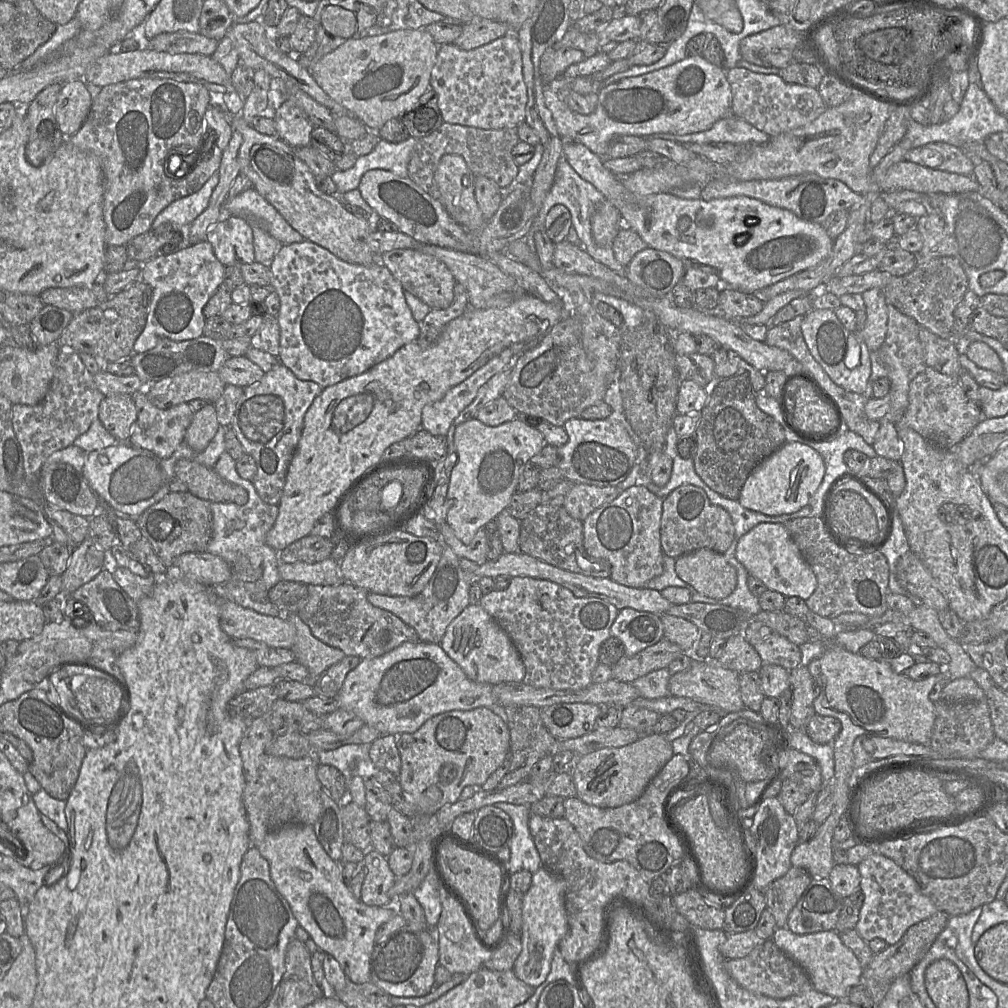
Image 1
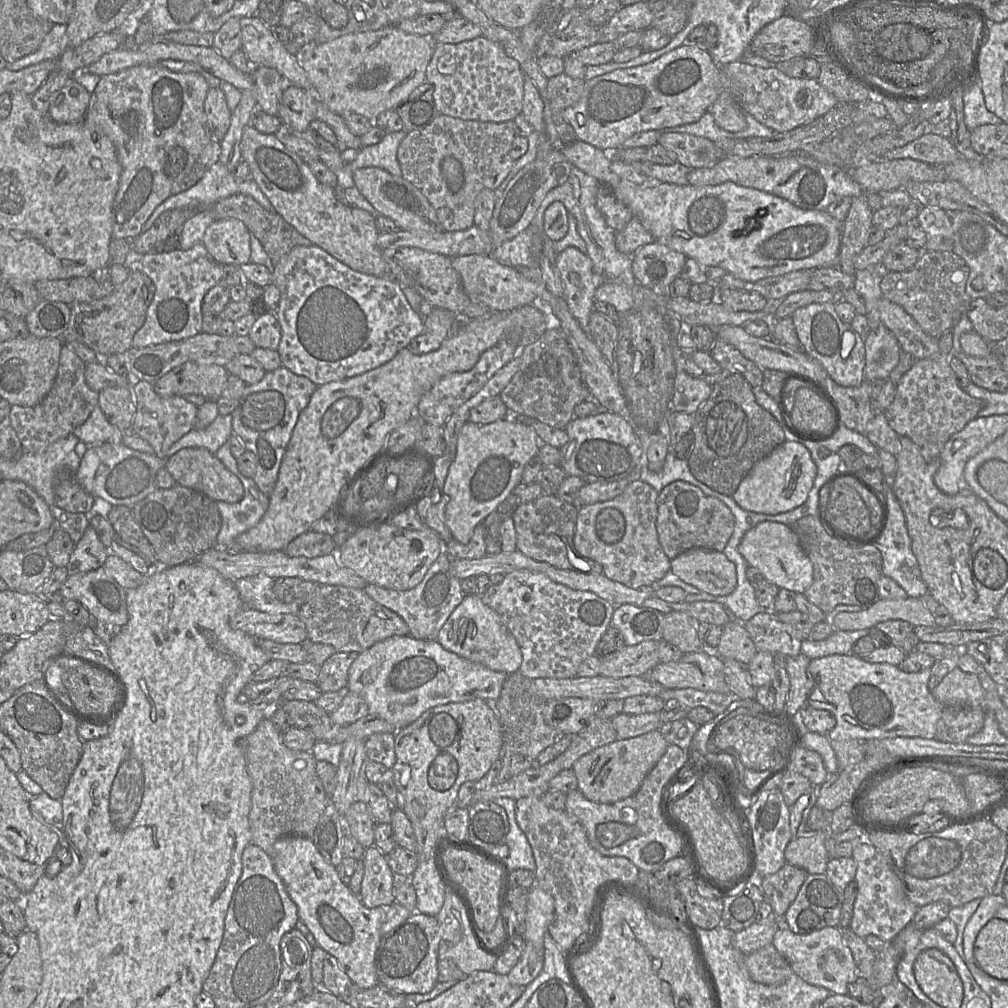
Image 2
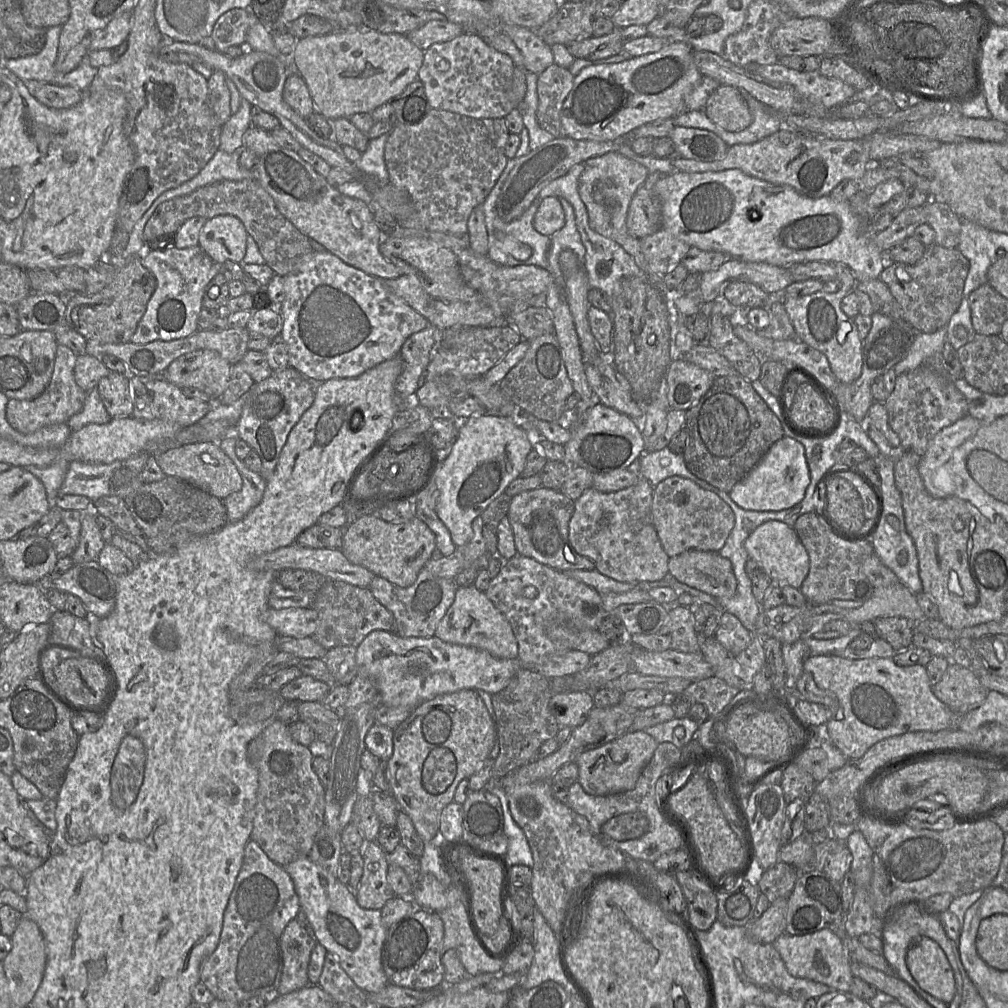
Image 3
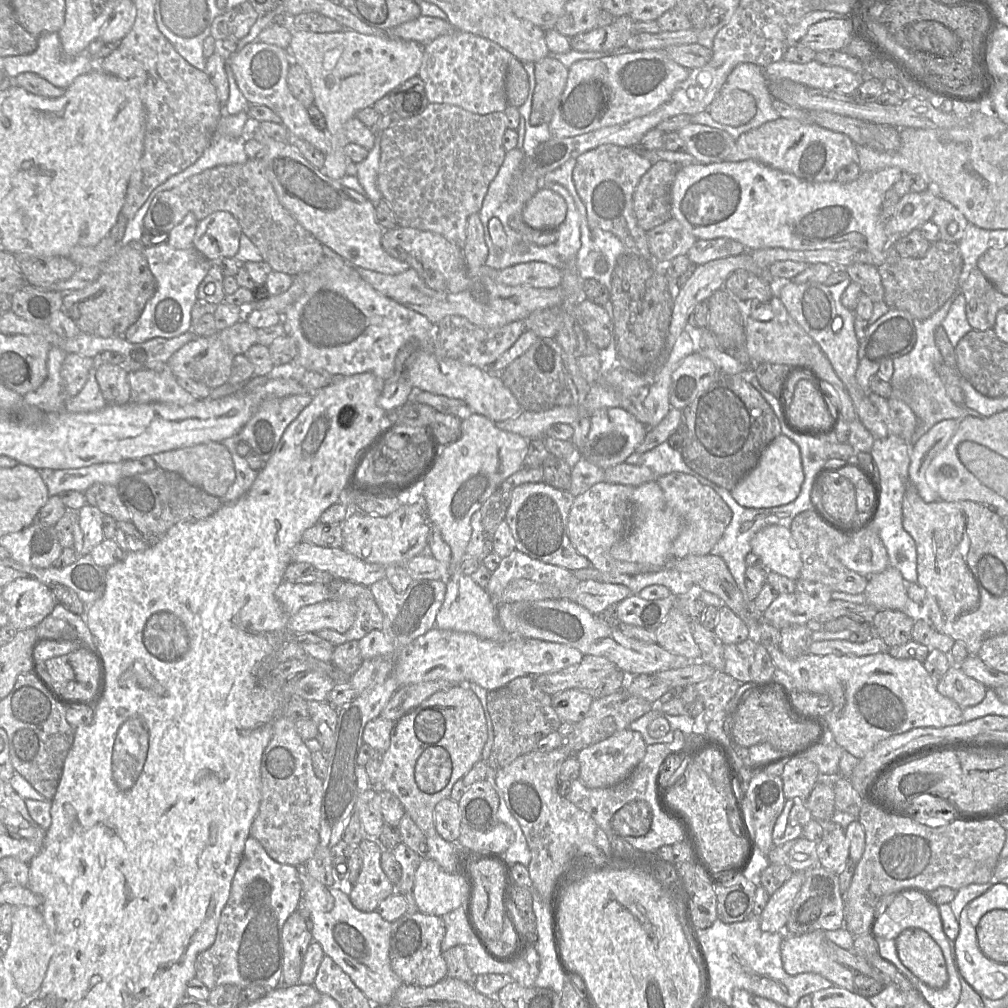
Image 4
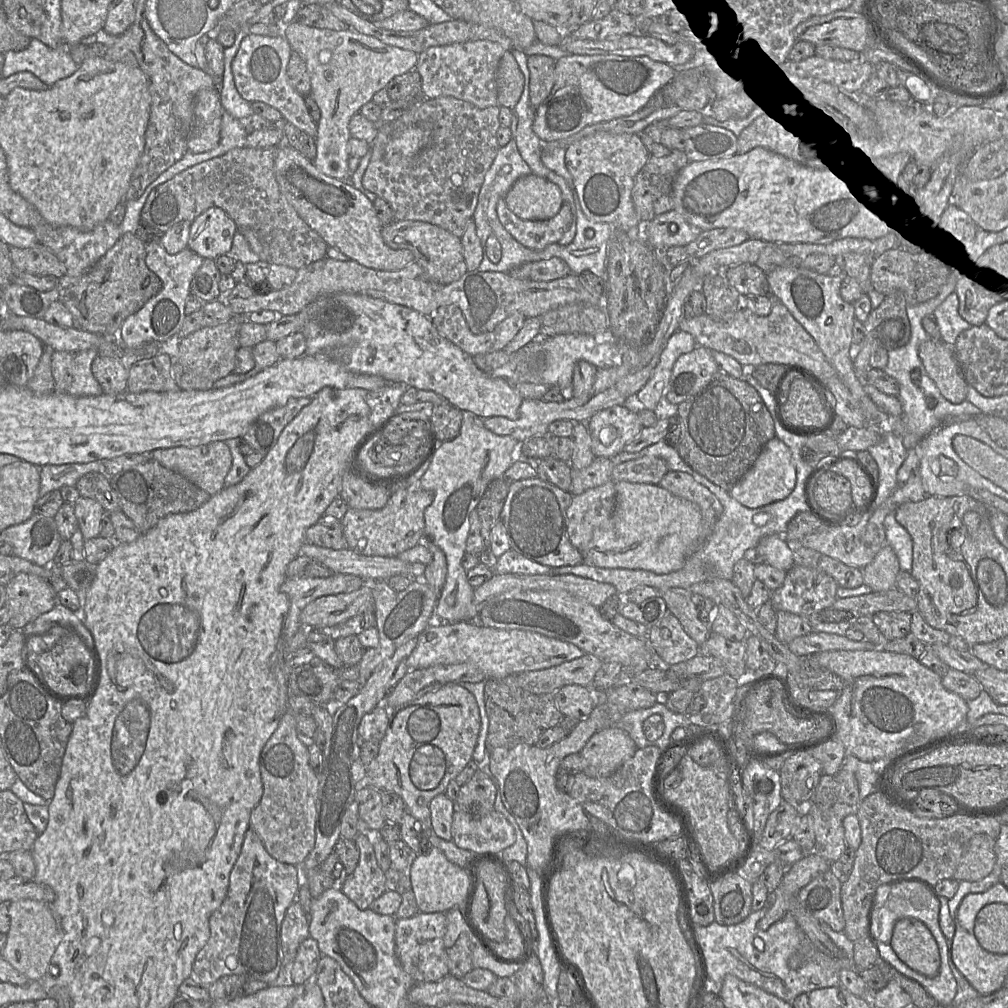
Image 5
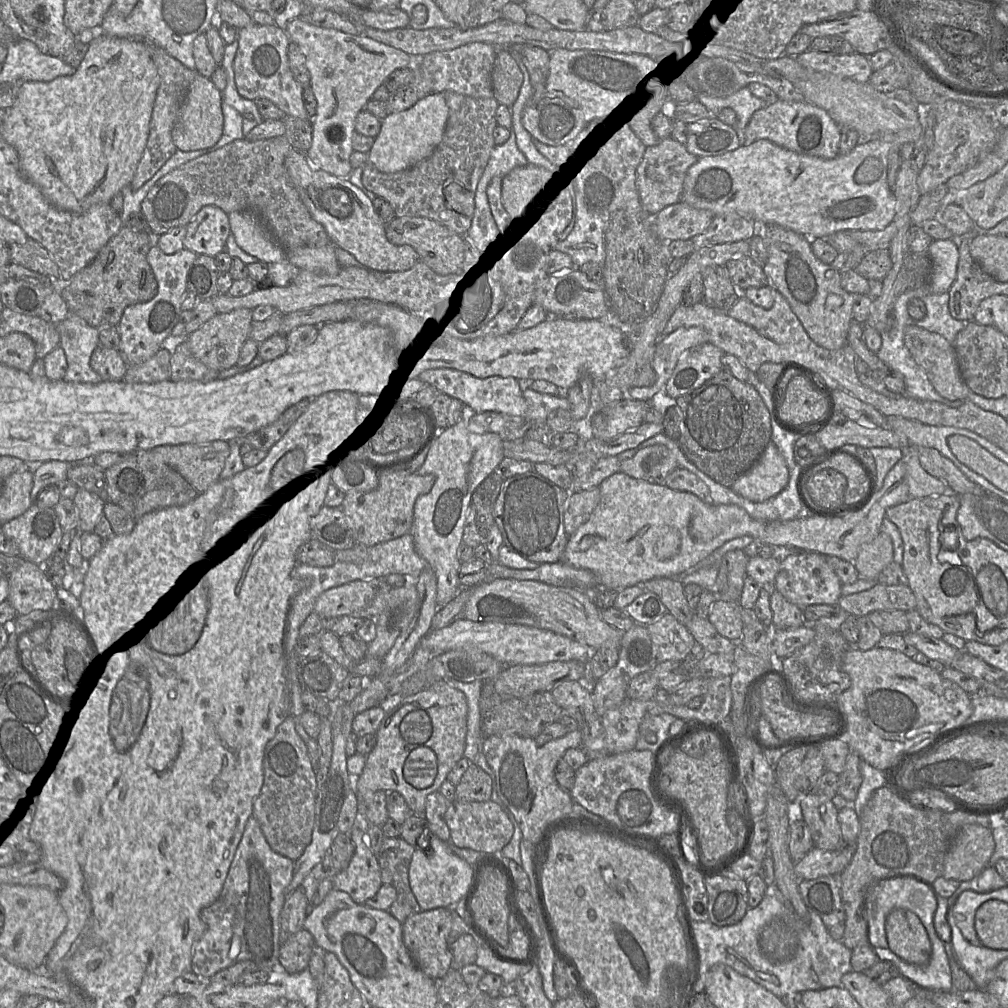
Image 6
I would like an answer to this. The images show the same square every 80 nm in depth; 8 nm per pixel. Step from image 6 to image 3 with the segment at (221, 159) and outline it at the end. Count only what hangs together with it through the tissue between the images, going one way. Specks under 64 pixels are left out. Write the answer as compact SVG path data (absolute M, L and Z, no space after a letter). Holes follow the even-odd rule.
M256 179L223 180L163 202L147 221L143 238L147 244L158 236L176 233L191 217L210 219L218 215L232 215L243 223L247 233L254 238L265 264L273 270L274 275L286 276L302 256L313 251L310 238L278 211L272 197Z

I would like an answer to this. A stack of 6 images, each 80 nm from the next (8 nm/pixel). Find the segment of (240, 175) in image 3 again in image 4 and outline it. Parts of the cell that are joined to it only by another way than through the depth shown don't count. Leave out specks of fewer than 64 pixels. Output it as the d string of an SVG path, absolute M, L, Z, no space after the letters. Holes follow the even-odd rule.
M215 133L211 145L204 151L203 155L191 166L182 172L169 177L164 183L155 188L150 198L155 198L160 192L170 190L183 183L189 177L199 174L206 169L220 165L243 164L248 161L245 153L246 138L230 138Z

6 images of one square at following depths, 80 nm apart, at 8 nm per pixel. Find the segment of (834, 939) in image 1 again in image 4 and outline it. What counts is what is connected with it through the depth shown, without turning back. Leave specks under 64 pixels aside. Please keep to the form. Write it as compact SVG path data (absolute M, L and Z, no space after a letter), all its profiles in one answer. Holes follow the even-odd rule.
M823 930L802 935L786 935L781 943L781 957L784 970L789 975L817 973L834 986L855 991L855 974L848 968L830 959L823 947L826 939Z

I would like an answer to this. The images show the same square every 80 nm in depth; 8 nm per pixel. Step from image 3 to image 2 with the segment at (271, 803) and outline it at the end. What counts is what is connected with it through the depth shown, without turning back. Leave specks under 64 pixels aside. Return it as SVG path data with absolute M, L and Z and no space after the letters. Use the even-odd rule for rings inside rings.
M267 716L242 740L246 767L252 780L251 843L269 856L273 856L274 844L283 836L312 838L327 804L327 794L316 773L317 760L312 752L288 748L283 742L283 733Z

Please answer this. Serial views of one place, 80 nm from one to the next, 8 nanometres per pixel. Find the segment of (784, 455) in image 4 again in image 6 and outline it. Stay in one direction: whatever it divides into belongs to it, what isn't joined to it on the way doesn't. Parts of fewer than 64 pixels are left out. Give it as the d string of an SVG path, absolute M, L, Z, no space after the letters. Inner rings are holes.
M771 441L756 464L731 487L743 498L763 502L780 493L789 482L789 469Z

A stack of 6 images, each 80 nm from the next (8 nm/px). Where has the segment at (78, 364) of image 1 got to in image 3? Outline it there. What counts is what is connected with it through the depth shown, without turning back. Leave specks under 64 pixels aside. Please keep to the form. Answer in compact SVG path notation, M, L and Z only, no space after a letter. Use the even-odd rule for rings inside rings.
M58 344L53 374L45 390L31 400L9 400L6 407L6 418L12 428L22 434L31 434L46 426L67 423L72 416L82 410L86 392L75 382L76 359L77 355L70 348Z

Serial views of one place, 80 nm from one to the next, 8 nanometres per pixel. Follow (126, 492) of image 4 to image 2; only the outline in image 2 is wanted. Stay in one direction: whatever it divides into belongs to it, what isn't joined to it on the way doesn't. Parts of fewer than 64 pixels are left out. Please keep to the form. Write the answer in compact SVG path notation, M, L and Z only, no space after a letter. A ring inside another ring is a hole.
M180 484L172 488L157 488L131 509L133 516L152 545L158 567L172 567L193 561L198 555L216 546L221 528L221 515L217 502L208 496Z

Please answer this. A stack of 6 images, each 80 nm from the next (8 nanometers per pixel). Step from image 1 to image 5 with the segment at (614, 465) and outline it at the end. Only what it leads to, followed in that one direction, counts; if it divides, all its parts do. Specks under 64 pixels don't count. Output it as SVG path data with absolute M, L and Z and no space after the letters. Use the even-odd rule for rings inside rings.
M625 405L602 410L587 423L592 453L595 457L610 459L621 453L643 428L638 412Z

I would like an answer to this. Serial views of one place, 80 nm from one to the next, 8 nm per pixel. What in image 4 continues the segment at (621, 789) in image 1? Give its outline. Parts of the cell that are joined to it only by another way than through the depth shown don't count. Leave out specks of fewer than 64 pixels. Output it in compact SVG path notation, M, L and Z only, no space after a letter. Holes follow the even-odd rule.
M625 729L609 738L580 750L577 760L580 765L579 780L587 788L607 788L625 780L641 762L646 753L646 743L639 732Z

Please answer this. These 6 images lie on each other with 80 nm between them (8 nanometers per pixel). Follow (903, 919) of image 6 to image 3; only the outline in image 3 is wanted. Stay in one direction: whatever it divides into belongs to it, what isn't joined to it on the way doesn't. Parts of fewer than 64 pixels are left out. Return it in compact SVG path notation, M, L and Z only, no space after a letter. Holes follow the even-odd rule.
M928 937L913 941L906 954L907 967L922 990L942 1002L950 1002L956 994L953 969L940 945Z

